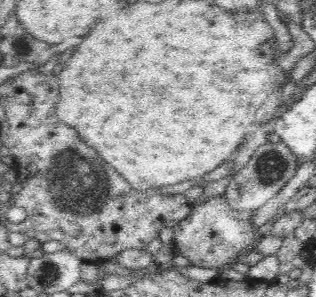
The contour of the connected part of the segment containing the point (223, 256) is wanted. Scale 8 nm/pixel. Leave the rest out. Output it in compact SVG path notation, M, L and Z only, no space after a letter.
M225 195L210 197L199 205L191 207L190 214L173 226L176 255L186 257L192 266L200 268L232 267L240 254L252 248L264 230L254 230L252 225L254 211L237 211L230 207Z

